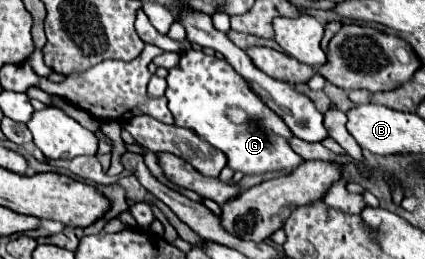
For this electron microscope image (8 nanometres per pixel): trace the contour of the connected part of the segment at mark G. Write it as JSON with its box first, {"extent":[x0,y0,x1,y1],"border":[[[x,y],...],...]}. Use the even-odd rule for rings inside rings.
{"extent":[165,49,303,175],"border":[[[197,49],[183,51],[179,65],[169,69],[165,97],[169,101],[173,125],[195,131],[201,139],[209,141],[209,145],[223,151],[227,155],[227,165],[233,171],[241,171],[243,175],[263,175],[269,171],[291,173],[303,163],[303,157],[299,157],[289,145],[293,133],[285,121],[251,91],[249,83],[235,73],[225,59],[205,55]],[[231,107],[247,111],[249,119],[241,125],[233,123],[227,117]]]}

